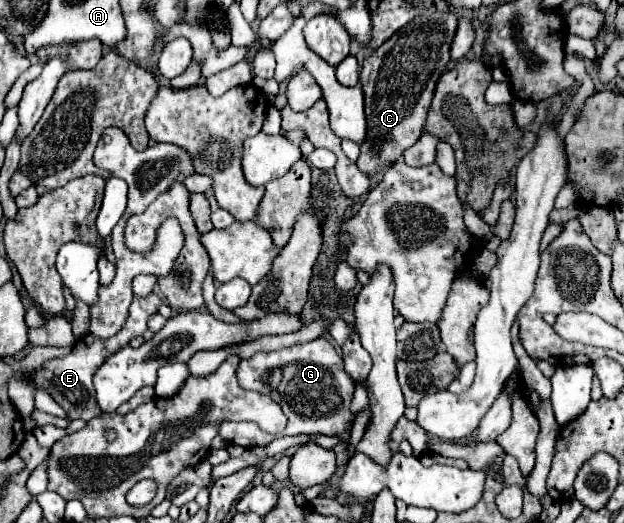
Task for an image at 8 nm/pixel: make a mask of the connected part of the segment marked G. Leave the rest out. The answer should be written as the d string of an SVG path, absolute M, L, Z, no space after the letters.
M317 338L309 344L297 344L297 346L291 346L291 348L277 350L277 352L257 352L253 358L241 360L241 364L237 368L237 378L239 378L241 388L259 390L259 392L271 396L283 408L289 422L287 422L287 428L281 432L281 436L325 434L325 436L337 436L339 440L349 444L351 428L353 428L355 416L357 416L357 414L351 412L355 382L345 372L341 354L335 350L335 346L327 338Z

